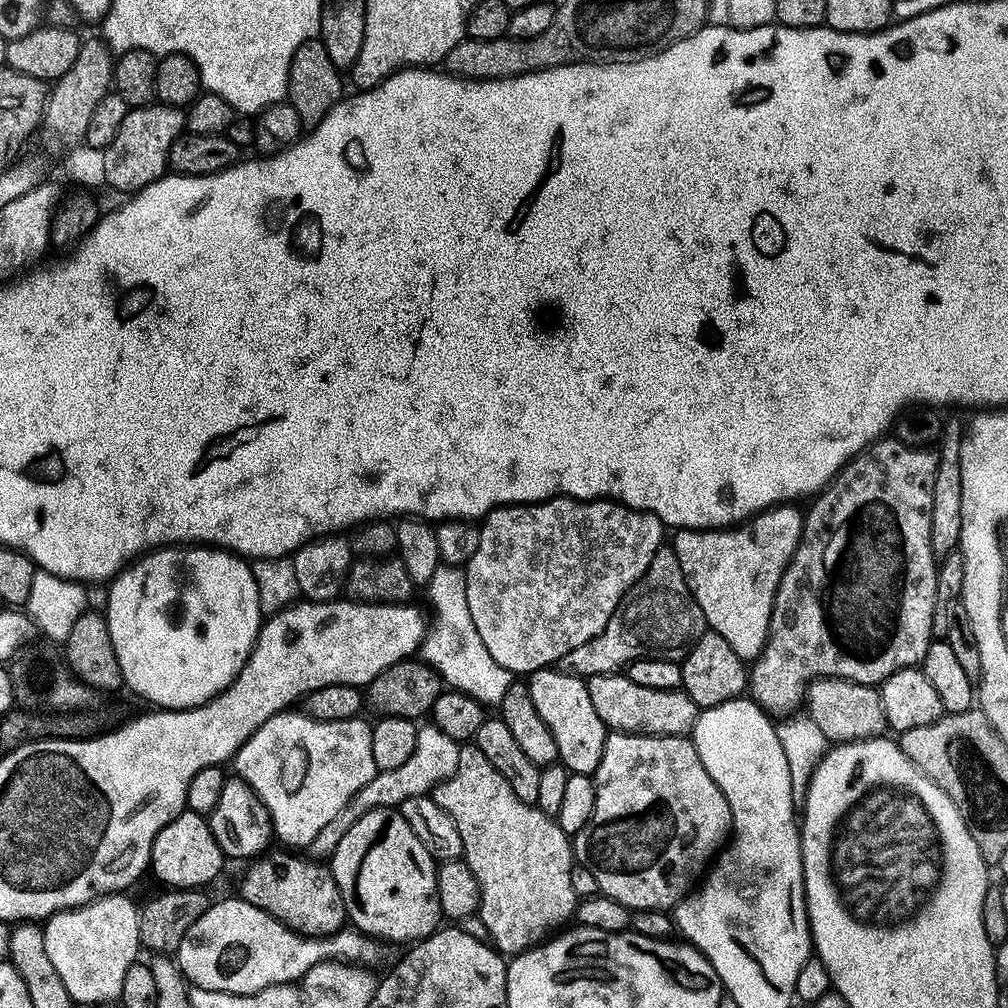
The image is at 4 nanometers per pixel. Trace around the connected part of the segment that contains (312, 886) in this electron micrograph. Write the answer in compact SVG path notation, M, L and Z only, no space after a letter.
M275 850L269 851L267 854L261 854L251 861L247 865L248 868L240 876L240 892L238 892L239 899L250 902L250 906L258 906L258 910L266 910L266 914L270 914L278 922L282 922L288 928L292 928L296 932L300 932L304 936L332 936L335 932L341 931L346 924L346 913L344 910L344 903L342 902L342 894L338 890L338 882L334 882L334 874L332 873L331 867L325 866L324 868L319 859L307 858L308 860L303 860L303 855L293 854L288 850L280 850L284 852L275 852Z

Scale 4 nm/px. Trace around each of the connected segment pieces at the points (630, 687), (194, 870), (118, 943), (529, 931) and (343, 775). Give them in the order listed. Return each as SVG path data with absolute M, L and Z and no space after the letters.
M598 674L587 677L590 702L598 710L605 729L614 732L629 732L635 736L688 736L701 708L680 688L674 690L649 690L630 682L627 674Z
M185 810L174 818L174 822L166 822L162 830L158 830L158 838L154 838L152 847L151 875L156 875L169 889L198 888L203 889L226 865L222 850L218 850L218 842L214 842L214 834L210 830L207 819L201 813Z
M109 894L91 900L80 908L68 908L64 912L56 912L42 924L46 955L54 962L54 970L58 970L58 978L62 978L62 986L71 994L73 1001L80 1004L108 1004L119 1001L122 994L122 978L126 978L126 970L137 963L140 943L140 908L128 897L128 894Z
M468 742L461 747L458 754L458 770L454 770L454 774L450 778L446 778L443 784L436 785L434 799L438 802L438 806L442 806L442 810L446 810L446 814L450 814L450 818L454 818L454 826L458 826L458 834L462 834L462 846L464 847L462 859L464 863L470 866L470 870L480 887L478 917L480 916L485 930L488 931L486 933L487 939L497 952L508 958L518 956L521 952L535 948L537 944L549 939L553 933L567 925L564 924L567 920L571 921L573 919L578 903L578 897L574 894L574 886L570 886L570 870L574 863L573 841L560 828L553 817L544 814L535 804L522 802L522 798L518 798L518 794L514 794L514 790L510 790L510 782L506 782L506 778L502 778L502 774L498 774L498 770L494 770L494 766L490 766L486 754L482 754L482 750L478 750L475 743Z
M285 710L262 722L262 726L246 738L234 757L235 775L246 781L266 806L275 839L281 840L284 843L281 845L289 849L304 850L314 842L314 838L318 838L318 830L322 830L326 822L334 822L342 806L346 806L346 802L350 802L350 798L354 798L354 794L376 776L374 753L370 750L371 737L372 724L364 718L322 722L300 710Z

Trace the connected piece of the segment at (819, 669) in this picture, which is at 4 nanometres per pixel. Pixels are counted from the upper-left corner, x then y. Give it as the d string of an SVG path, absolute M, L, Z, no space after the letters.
M881 438L868 445L856 459L841 468L834 483L811 501L803 513L804 529L800 535L800 545L794 550L788 569L778 582L774 606L770 614L768 637L762 654L750 664L750 696L765 712L776 718L787 718L805 703L808 686L813 678L834 676L841 680L853 680L859 684L879 686L890 674L903 668L914 668L924 663L924 655L933 641L932 628L938 611L936 603L936 575L938 558L930 546L931 504L934 502L934 482L937 453L927 447L915 448L895 438Z

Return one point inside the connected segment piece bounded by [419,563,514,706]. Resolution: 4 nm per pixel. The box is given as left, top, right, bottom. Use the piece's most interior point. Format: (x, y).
(452, 647)

